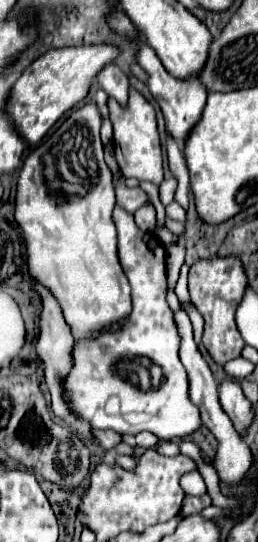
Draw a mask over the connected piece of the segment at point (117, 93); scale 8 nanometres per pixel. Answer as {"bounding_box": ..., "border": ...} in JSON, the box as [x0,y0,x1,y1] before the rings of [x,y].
{"bounding_box":[98,65,130,107],"border":[[[108,65],[100,71],[98,75],[98,83],[100,87],[112,97],[116,99],[122,107],[128,103],[128,91],[130,91],[130,79],[128,75],[118,67],[118,65]]]}

